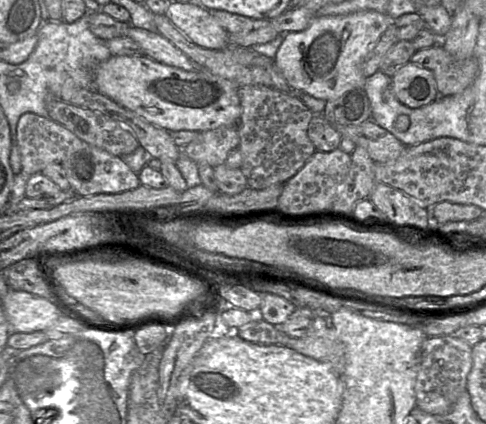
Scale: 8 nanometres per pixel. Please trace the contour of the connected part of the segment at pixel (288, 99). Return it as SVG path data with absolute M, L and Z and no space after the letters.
M247 85L238 88L241 117L237 124L242 154L241 171L252 189L266 189L284 184L293 177L317 151L307 130L314 113L300 100L299 94L266 87Z

